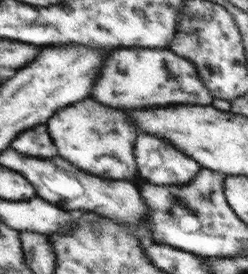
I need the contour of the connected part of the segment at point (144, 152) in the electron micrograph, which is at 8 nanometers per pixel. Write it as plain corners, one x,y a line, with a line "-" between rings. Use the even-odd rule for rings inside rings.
141,131
136,143
140,175
155,185
170,186
189,183
199,173
199,162
183,155
175,145

